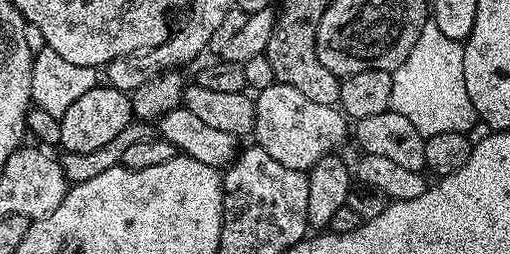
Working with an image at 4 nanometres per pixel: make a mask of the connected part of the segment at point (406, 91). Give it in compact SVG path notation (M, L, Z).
M427 21L420 37L416 37L416 45L412 45L412 53L404 57L404 61L392 73L392 101L390 110L408 117L412 125L424 137L436 133L473 132L474 123L479 122L476 109L472 105L472 97L468 97L468 85L464 85L464 53L463 44L440 33L440 29L432 21Z

